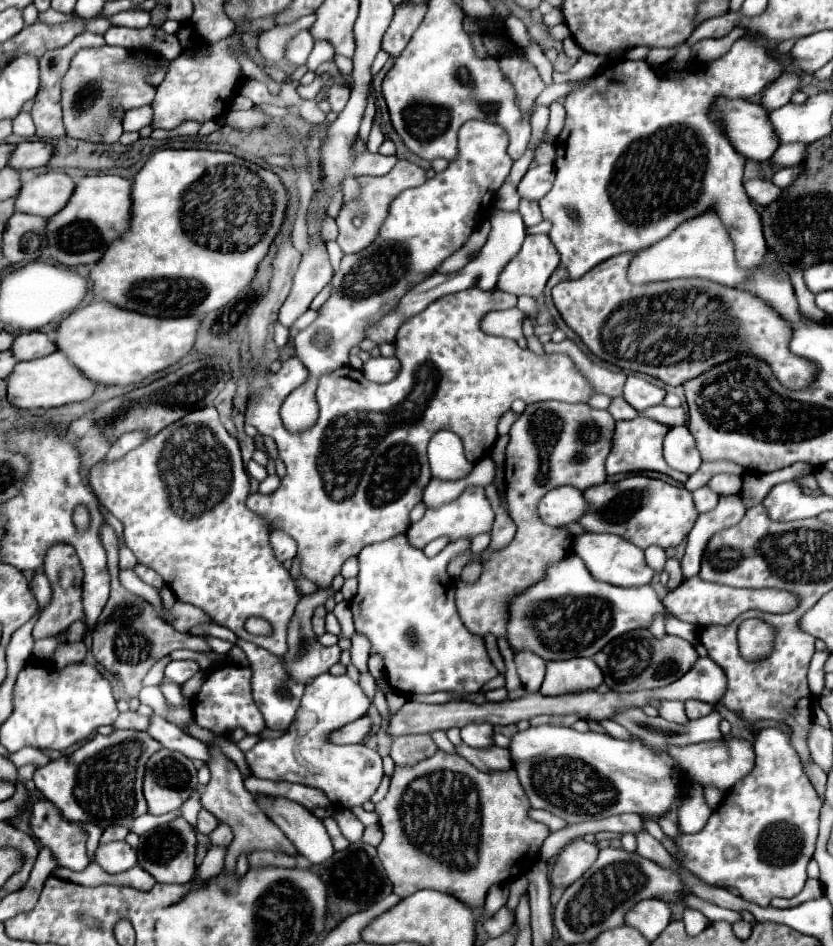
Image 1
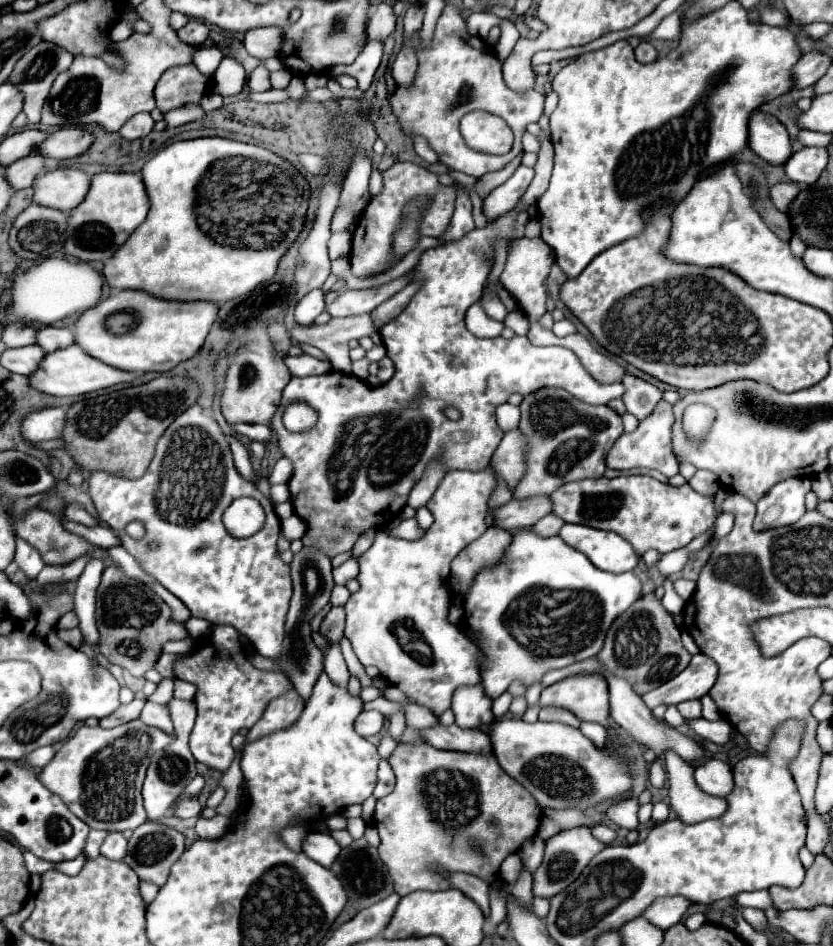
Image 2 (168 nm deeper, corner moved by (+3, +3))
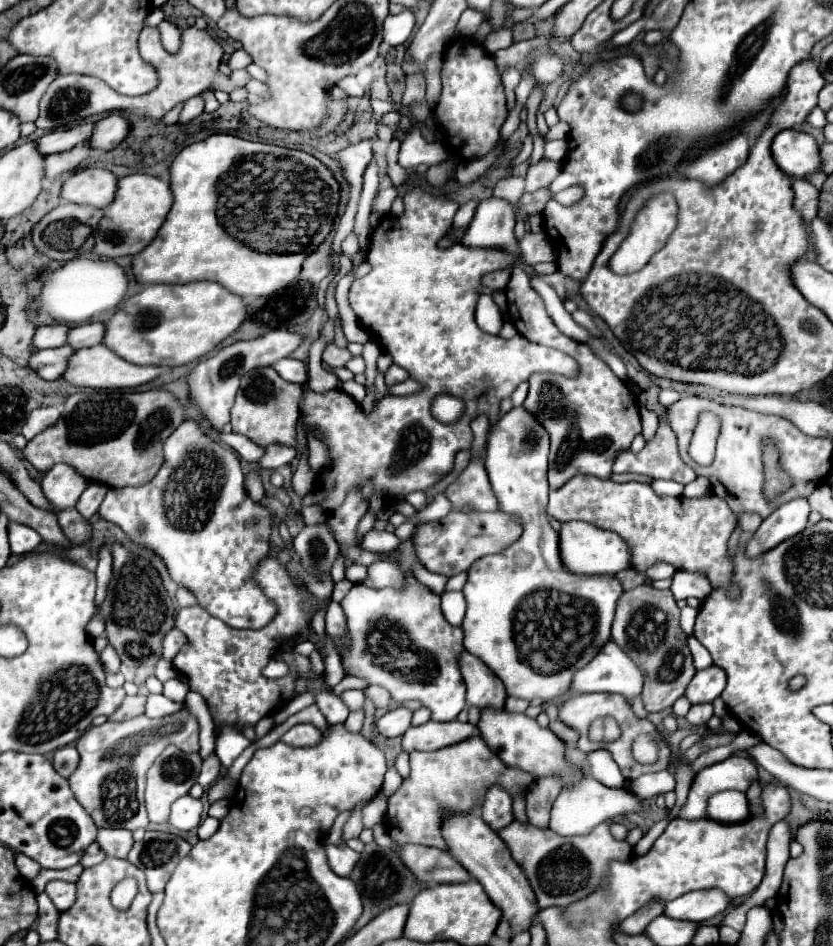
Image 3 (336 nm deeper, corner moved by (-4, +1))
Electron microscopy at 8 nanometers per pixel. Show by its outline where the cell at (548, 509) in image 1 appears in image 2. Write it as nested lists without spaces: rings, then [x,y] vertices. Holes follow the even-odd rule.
[[[529,497],[529,499],[511,499],[509,503],[493,509],[491,527],[499,527],[505,531],[515,531],[519,527],[531,527],[541,517],[551,513],[549,497]]]

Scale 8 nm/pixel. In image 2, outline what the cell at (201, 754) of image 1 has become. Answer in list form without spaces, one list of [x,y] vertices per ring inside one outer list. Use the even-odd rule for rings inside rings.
[[[147,701],[139,719],[143,723],[151,725],[151,727],[159,727],[163,731],[173,731],[171,729],[171,715],[169,715],[169,707],[167,705],[159,705],[159,703]]]

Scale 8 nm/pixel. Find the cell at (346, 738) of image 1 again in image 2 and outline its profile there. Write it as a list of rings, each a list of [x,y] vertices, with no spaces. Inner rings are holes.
[[[361,711],[359,717],[355,719],[355,729],[359,731],[359,735],[369,737],[369,735],[377,735],[383,729],[385,723],[385,715],[379,711]]]

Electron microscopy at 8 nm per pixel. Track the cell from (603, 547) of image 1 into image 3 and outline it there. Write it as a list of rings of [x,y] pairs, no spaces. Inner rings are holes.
[[[568,521],[560,529],[560,555],[562,563],[572,573],[584,573],[584,575],[598,575],[598,573],[610,573],[616,575],[618,571],[630,569],[630,545],[618,537],[618,533],[598,529],[586,521]]]

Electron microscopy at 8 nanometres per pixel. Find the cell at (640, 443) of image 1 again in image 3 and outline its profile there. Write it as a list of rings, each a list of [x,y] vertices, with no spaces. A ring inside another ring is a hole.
[[[666,409],[656,435],[638,453],[630,449],[622,451],[614,463],[614,473],[640,473],[656,479],[672,479],[682,485],[696,479],[696,473],[678,455],[674,431],[666,421]]]

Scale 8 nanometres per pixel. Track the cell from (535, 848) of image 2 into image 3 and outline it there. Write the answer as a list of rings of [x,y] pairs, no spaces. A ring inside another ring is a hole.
[[[558,777],[536,779],[530,785],[530,791],[526,795],[526,815],[528,815],[530,825],[538,829],[548,829],[550,809],[560,791],[562,791],[562,785]]]

